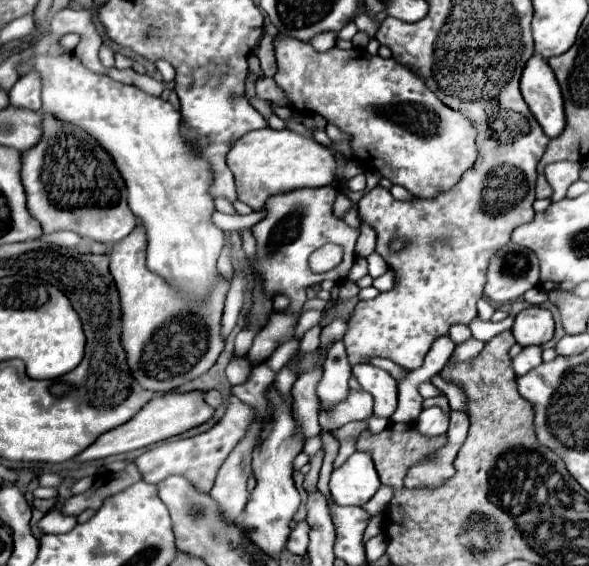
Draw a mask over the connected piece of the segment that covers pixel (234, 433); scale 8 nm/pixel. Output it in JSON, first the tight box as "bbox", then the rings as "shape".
{"bbox":[135,395,257,491],"shape":[[[229,395],[225,415],[209,431],[199,433],[189,439],[161,441],[161,443],[153,445],[151,449],[147,449],[143,455],[139,455],[135,459],[135,465],[141,471],[143,481],[147,481],[147,483],[159,483],[161,479],[165,479],[169,475],[183,475],[185,479],[191,479],[191,483],[195,483],[197,491],[211,491],[219,467],[223,465],[227,455],[235,449],[239,439],[243,439],[243,435],[247,433],[247,427],[255,419],[257,419],[257,415],[255,415],[253,407],[247,407],[247,403],[243,403],[241,399],[235,399],[235,395]]]}

